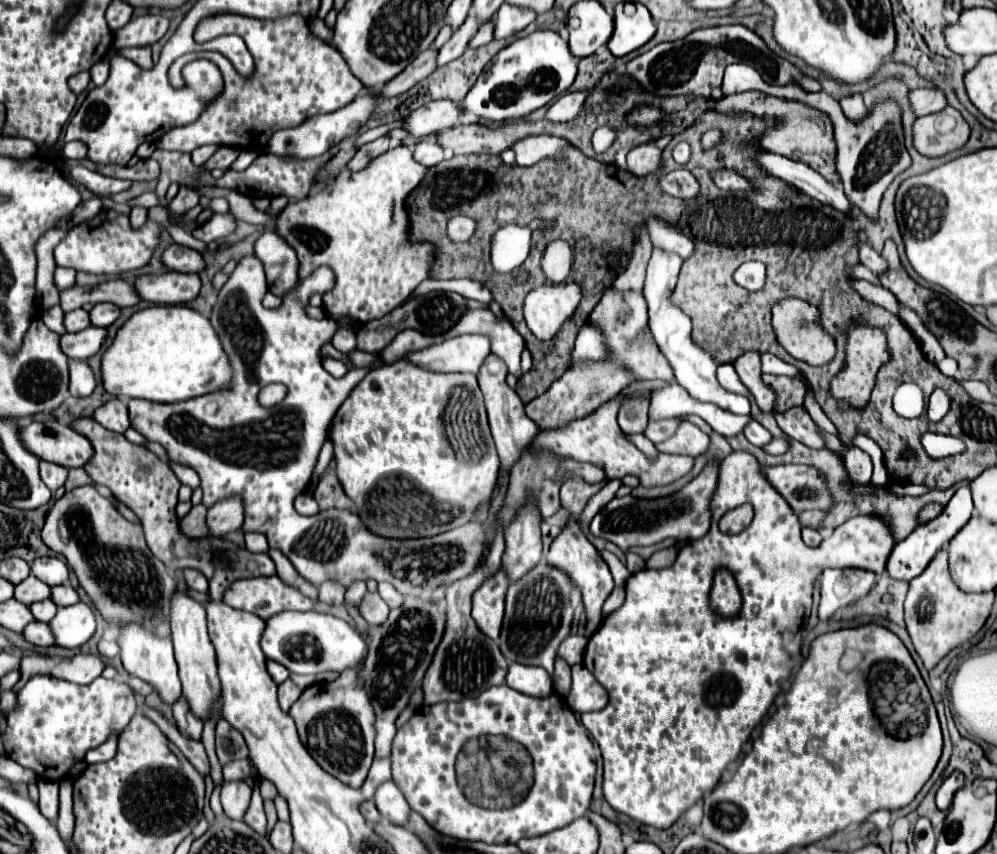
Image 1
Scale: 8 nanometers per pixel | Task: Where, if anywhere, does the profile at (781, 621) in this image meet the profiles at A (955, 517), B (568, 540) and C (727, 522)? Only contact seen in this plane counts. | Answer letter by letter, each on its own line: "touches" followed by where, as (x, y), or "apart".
A: touches (889, 555)
B: touches (597, 628)
C: touches (732, 509)

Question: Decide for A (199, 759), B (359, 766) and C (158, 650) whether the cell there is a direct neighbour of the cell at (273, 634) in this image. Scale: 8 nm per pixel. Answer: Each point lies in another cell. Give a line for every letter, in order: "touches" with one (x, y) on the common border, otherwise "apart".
A: apart
B: touches (353, 666)
C: apart

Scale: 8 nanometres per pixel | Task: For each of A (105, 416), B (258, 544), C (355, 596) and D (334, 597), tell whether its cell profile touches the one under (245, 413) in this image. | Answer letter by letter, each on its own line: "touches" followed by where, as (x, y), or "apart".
A: touches (128, 413)
B: touches (262, 534)
C: touches (353, 583)
D: touches (333, 581)

